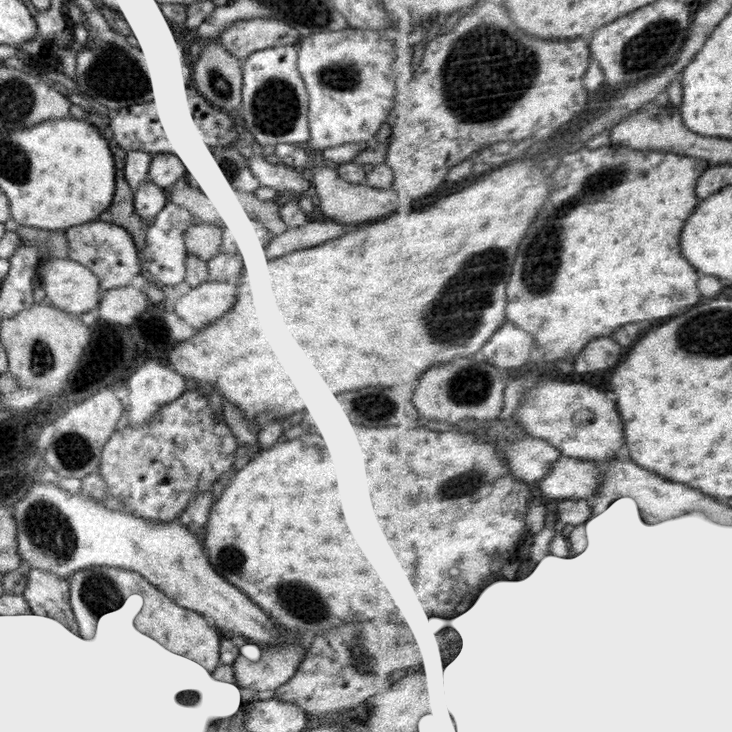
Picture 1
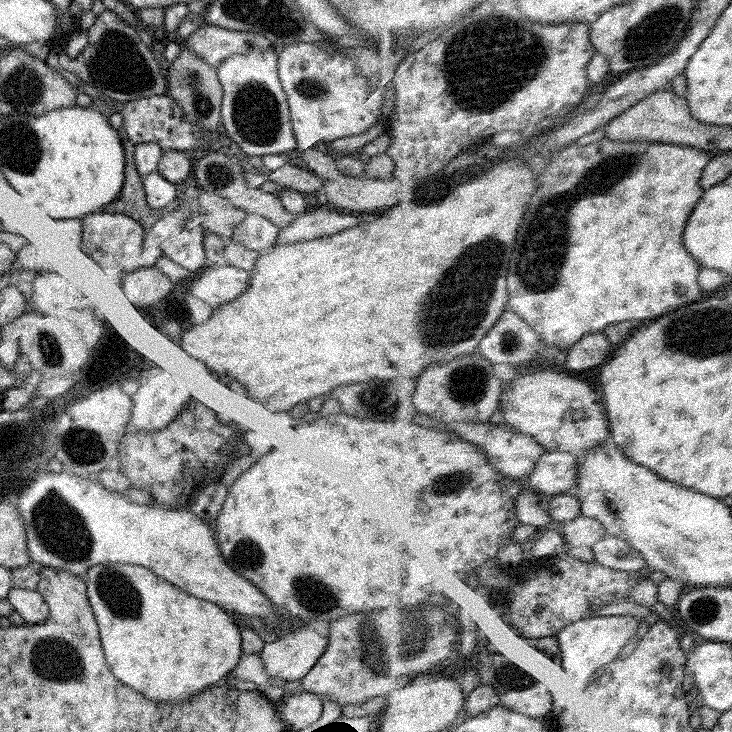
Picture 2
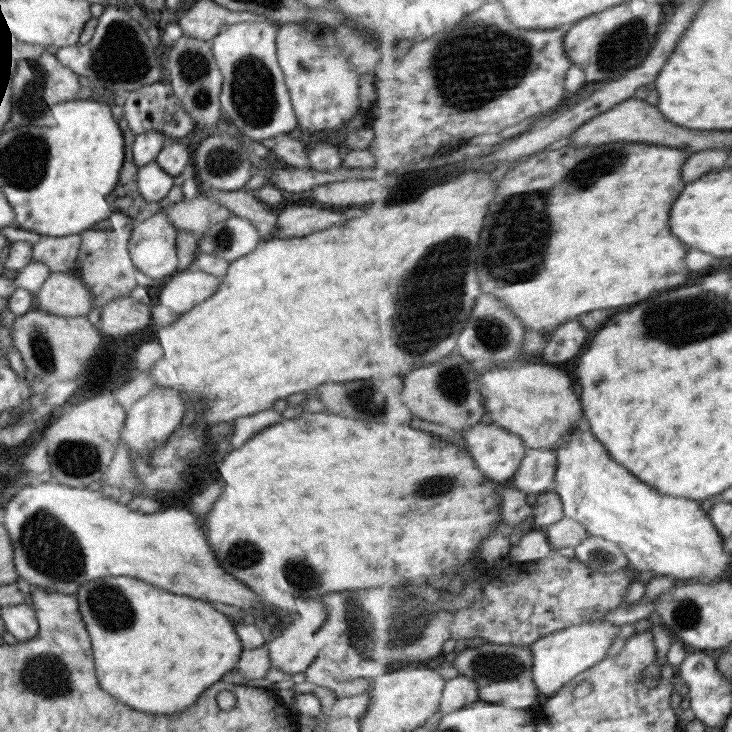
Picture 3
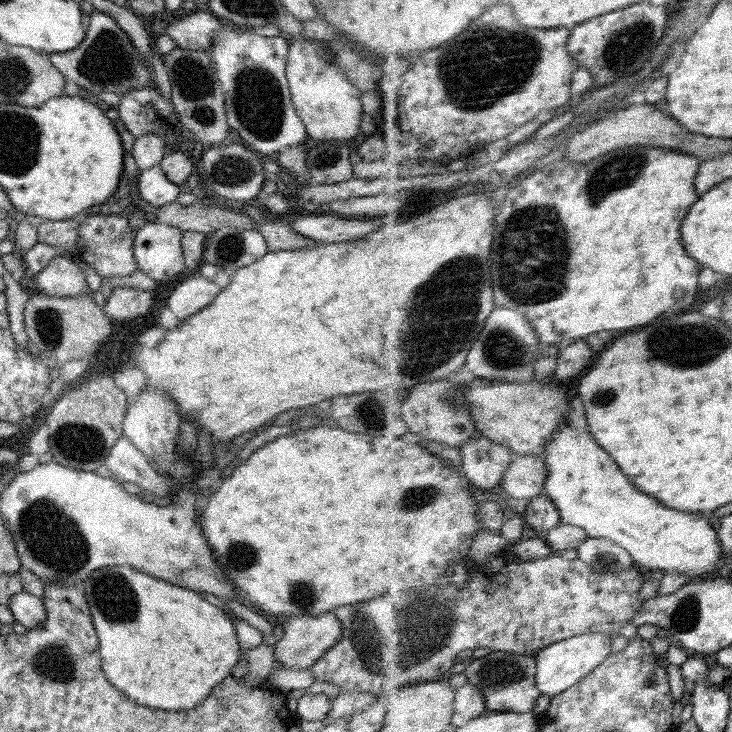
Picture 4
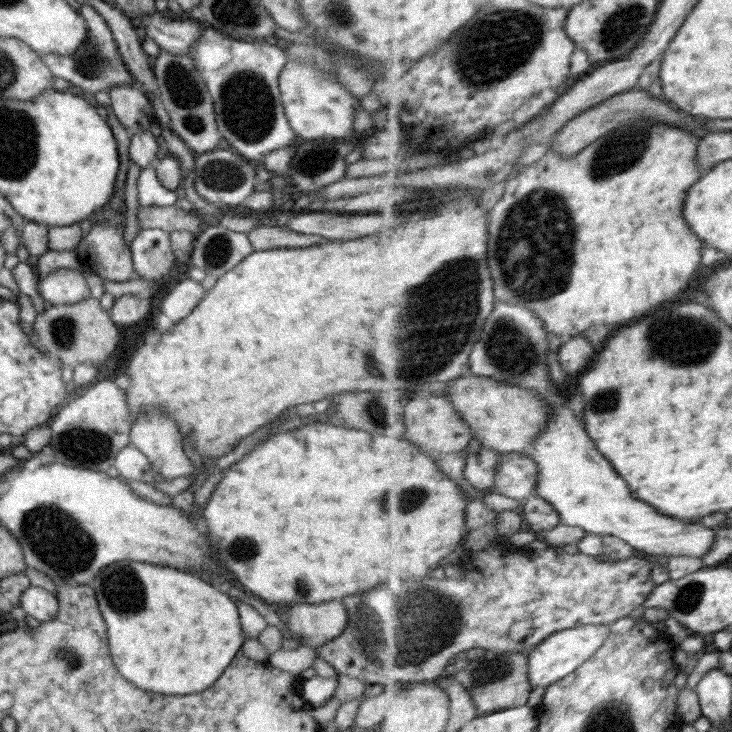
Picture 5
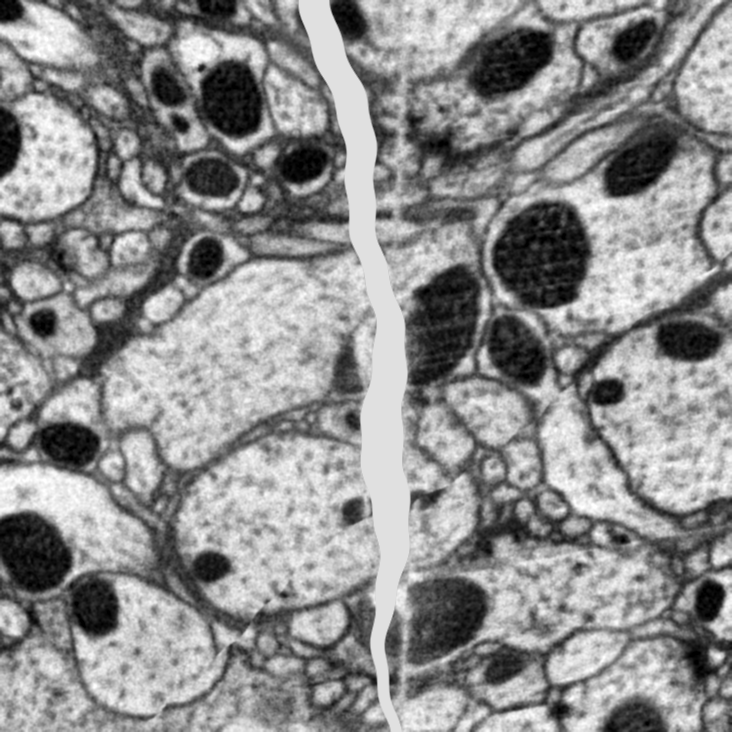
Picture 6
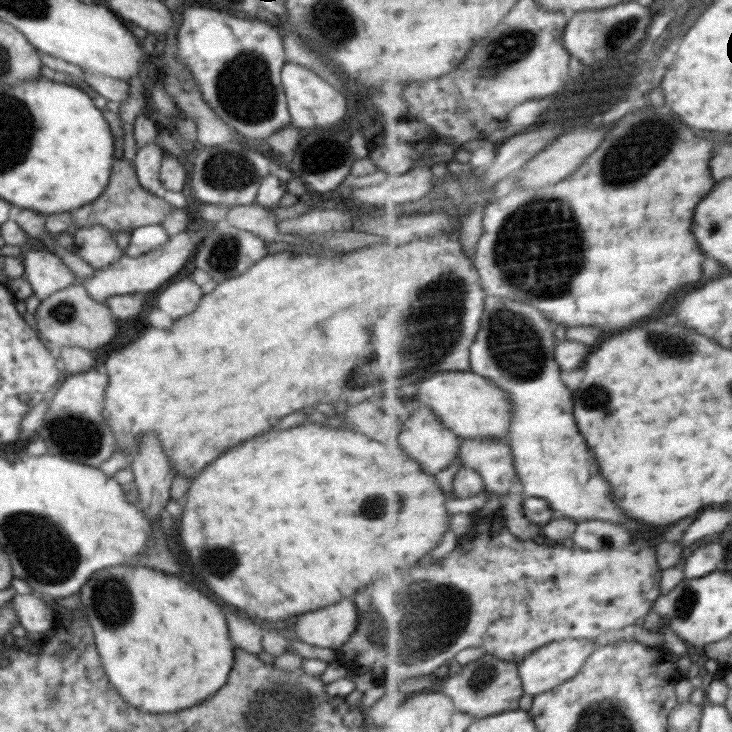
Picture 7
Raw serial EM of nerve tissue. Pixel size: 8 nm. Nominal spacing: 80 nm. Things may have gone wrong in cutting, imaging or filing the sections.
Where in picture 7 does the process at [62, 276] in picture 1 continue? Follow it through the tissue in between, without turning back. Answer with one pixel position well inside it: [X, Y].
[48, 275]

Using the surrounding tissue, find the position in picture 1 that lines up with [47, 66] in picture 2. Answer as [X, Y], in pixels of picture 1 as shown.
[35, 73]

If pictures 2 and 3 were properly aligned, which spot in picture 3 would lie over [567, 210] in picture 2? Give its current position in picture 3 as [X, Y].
[541, 206]

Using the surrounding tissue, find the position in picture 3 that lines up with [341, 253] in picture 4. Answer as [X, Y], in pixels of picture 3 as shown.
[330, 240]

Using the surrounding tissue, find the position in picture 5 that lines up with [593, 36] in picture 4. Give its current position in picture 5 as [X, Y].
[591, 20]

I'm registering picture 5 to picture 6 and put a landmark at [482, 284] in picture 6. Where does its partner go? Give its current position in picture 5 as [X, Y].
[481, 279]

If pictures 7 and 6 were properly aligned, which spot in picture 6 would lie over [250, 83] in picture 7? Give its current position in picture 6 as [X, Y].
[231, 90]

